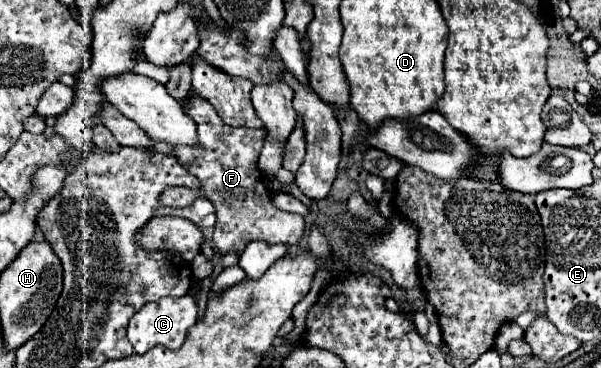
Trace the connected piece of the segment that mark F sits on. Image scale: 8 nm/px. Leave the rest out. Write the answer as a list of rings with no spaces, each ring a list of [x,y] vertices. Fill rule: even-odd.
[[[193,91],[183,101],[183,107],[197,123],[201,147],[175,147],[175,157],[189,173],[197,175],[203,195],[211,199],[217,209],[217,223],[213,235],[215,247],[221,253],[241,253],[251,241],[297,245],[305,233],[303,217],[297,213],[279,211],[273,205],[271,191],[261,179],[261,171],[257,169],[265,131],[225,125],[221,117],[213,111],[213,107],[209,107],[209,103],[205,103],[205,99],[201,99]]]

